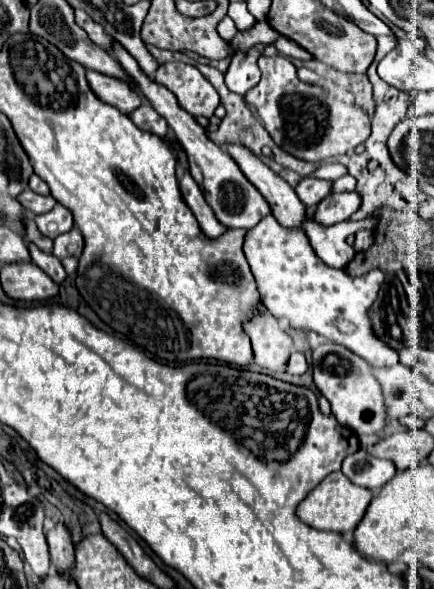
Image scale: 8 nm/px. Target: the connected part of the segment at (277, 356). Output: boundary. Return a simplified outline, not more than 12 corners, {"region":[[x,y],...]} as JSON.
{"region":[[258,309],[246,323],[254,361],[284,373],[292,339]]}

